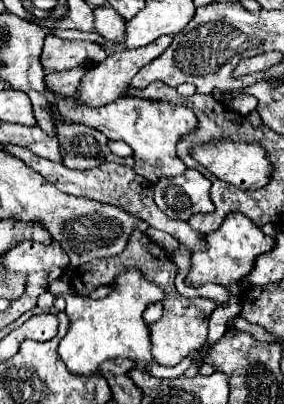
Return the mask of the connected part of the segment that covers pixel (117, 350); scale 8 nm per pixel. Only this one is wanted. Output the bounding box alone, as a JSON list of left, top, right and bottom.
[60,269,166,375]

